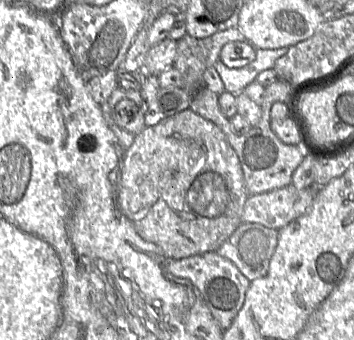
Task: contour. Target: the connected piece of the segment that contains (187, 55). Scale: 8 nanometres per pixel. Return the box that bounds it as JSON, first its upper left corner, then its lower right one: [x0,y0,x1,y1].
[173,27,246,97]

